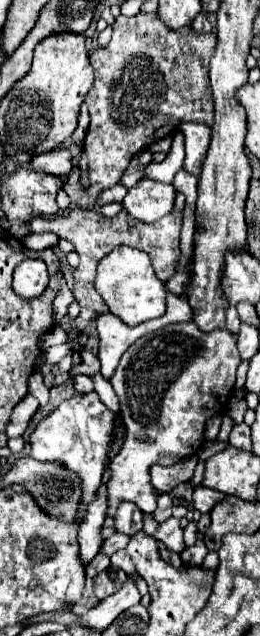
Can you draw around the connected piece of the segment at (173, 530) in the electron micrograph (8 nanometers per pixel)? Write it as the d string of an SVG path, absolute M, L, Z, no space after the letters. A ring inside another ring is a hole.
M144 515L144 531L150 537L162 541L170 551L176 551L176 553L184 551L184 539L182 539L182 529L180 529L178 519L168 519L164 523L156 523L152 519L152 515Z

